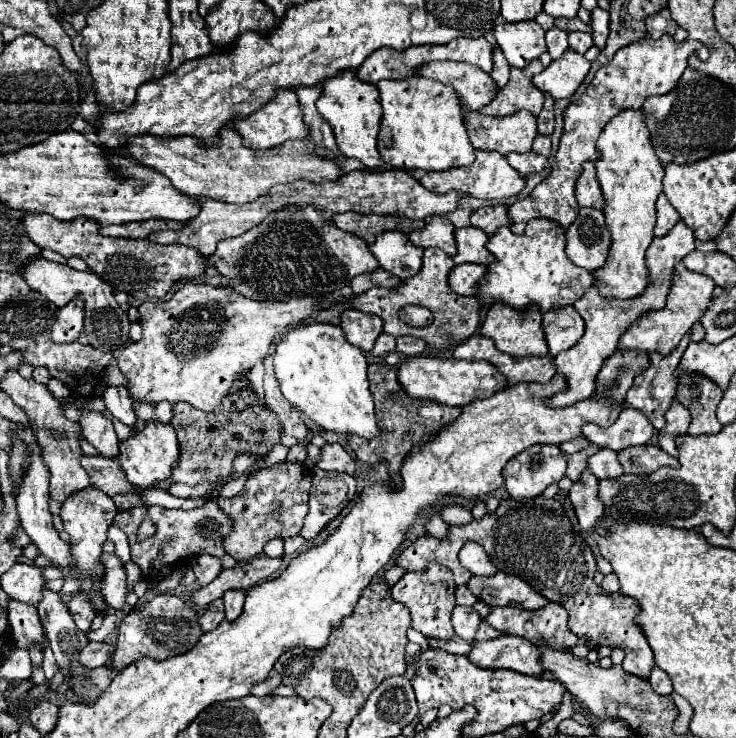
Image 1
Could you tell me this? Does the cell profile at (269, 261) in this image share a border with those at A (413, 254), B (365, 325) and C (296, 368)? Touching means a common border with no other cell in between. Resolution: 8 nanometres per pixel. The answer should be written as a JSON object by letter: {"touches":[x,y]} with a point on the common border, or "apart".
{"A":{"touches":[374,256]},"B":"apart","C":"apart"}

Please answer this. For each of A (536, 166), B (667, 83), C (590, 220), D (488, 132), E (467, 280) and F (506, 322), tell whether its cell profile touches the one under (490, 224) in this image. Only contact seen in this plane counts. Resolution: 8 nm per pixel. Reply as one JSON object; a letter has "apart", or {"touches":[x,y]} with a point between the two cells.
{"A":"apart","B":{"touches":[508,217]},"C":"apart","D":"apart","E":"apart","F":"apart"}

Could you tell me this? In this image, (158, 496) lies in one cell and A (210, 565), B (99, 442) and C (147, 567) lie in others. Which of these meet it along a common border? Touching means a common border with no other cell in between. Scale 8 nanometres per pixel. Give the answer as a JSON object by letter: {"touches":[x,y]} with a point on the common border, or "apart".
{"A":"apart","B":"apart","C":{"touches":[178,508]}}

